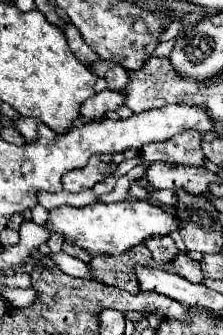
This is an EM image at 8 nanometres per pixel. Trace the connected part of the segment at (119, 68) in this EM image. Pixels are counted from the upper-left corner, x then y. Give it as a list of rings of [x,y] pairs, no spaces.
[[[111,63],[109,69],[107,69],[107,73],[105,73],[105,81],[107,81],[107,87],[111,91],[123,91],[123,87],[129,81],[129,75],[127,75],[127,71],[125,71],[123,65]]]

